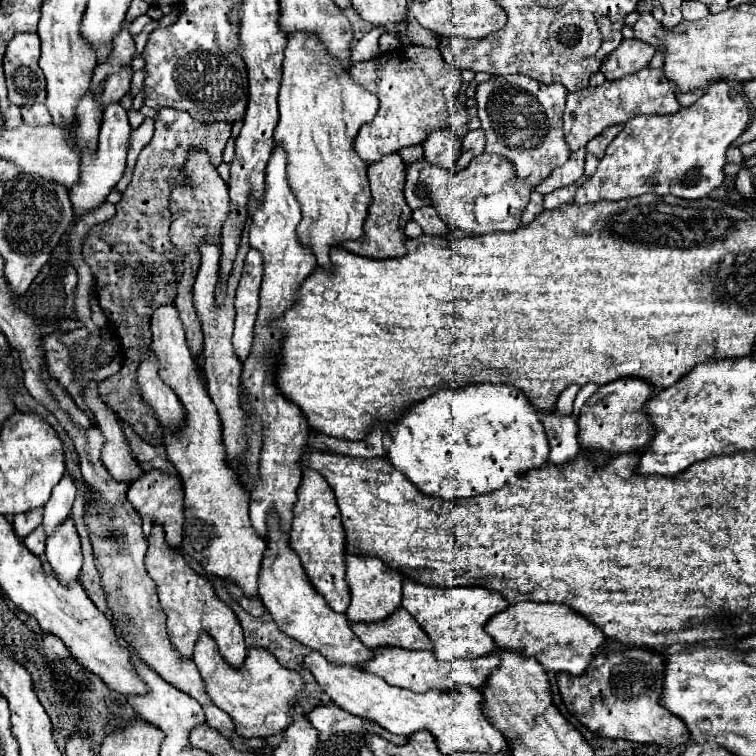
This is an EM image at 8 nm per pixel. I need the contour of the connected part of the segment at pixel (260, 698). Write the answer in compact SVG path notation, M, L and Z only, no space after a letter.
M201 633L199 641L195 645L193 661L205 681L211 701L219 709L229 713L229 717L235 723L237 735L241 735L245 739L267 737L267 735L277 735L291 725L293 719L289 713L289 705L291 705L289 701L295 703L301 697L303 679L299 677L299 673L285 669L269 651L265 651L261 647L247 649L245 665L241 669L235 669L221 657L211 635L207 637L205 633Z

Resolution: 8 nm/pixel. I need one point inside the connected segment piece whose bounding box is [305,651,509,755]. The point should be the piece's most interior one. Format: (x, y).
(454, 718)

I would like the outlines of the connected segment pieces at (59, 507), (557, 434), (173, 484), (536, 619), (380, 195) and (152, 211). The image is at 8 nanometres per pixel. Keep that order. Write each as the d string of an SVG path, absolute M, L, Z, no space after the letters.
M65 473L61 477L61 481L57 483L57 487L51 493L51 499L45 503L45 517L43 517L43 527L47 531L47 535L53 533L53 529L65 521L71 513L71 505L75 501L75 479Z
M555 411L549 413L549 417L541 417L541 423L545 427L549 445L551 445L551 455L549 455L549 463L561 467L569 461L573 461L581 449L579 441L577 441L577 423L575 419L569 417L561 417Z
M149 471L143 473L143 477L139 477L137 481L133 481L133 485L127 491L127 499L129 503L135 507L137 513L145 513L151 517L153 523L161 523L167 535L167 543L171 547L179 547L181 545L181 535L183 535L183 485L179 481L179 477L167 475L163 471Z
M523 601L509 605L505 611L493 615L485 631L495 639L501 649L517 649L525 657L535 657L545 669L565 671L573 675L585 673L589 661L595 657L595 651L605 643L601 629L589 625L581 613L575 613L567 605L553 603L533 603Z
M393 153L389 157L383 157L381 161L373 163L367 167L369 171L369 183L371 183L371 195L373 195L373 203L369 207L369 215L363 227L363 237L357 241L347 241L343 243L343 249L361 257L369 257L369 259L393 259L393 257L403 257L407 253L405 249L405 225L407 221L411 221L411 209L403 197L403 189L405 189L405 163L403 159Z
M161 109L155 121L155 135L149 145L143 147L135 165L133 183L123 191L123 199L115 205L117 213L111 221L93 227L93 235L83 245L83 259L91 267L95 277L95 293L99 305L109 319L113 333L121 341L123 363L121 369L99 383L101 397L115 413L125 419L135 433L149 445L163 445L163 429L149 405L145 405L139 385L137 369L151 343L151 315L161 305L173 305L177 297L177 283L185 271L185 255L175 249L169 239L169 195L175 185L185 185L187 177L181 173L187 151L201 149L209 155L211 165L219 167L223 161L223 149L229 141L231 125L201 125L193 121L185 111Z

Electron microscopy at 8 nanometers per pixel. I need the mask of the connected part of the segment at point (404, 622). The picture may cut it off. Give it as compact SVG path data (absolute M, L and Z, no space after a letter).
M399 607L385 621L377 621L369 625L351 623L351 629L361 639L361 643L369 649L375 649L377 645L393 645L393 647L403 647L403 649L431 651L433 647L425 631L403 607Z

